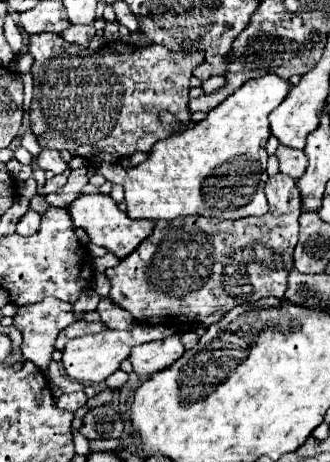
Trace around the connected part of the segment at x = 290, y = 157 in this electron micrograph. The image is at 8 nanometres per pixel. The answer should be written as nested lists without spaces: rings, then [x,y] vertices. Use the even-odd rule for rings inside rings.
[[[278,146],[276,156],[280,160],[280,172],[288,174],[294,180],[298,180],[308,168],[308,158],[302,150],[290,150],[286,146]]]

